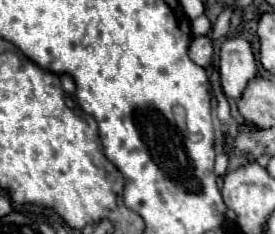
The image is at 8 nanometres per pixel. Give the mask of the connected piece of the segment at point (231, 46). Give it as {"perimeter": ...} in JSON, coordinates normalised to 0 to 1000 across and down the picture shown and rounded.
{"perimeter":[[[873,158],[822,167],[800,201],[800,346],[822,415],[865,423],[916,329],[931,329],[931,261],[909,184]]]}

